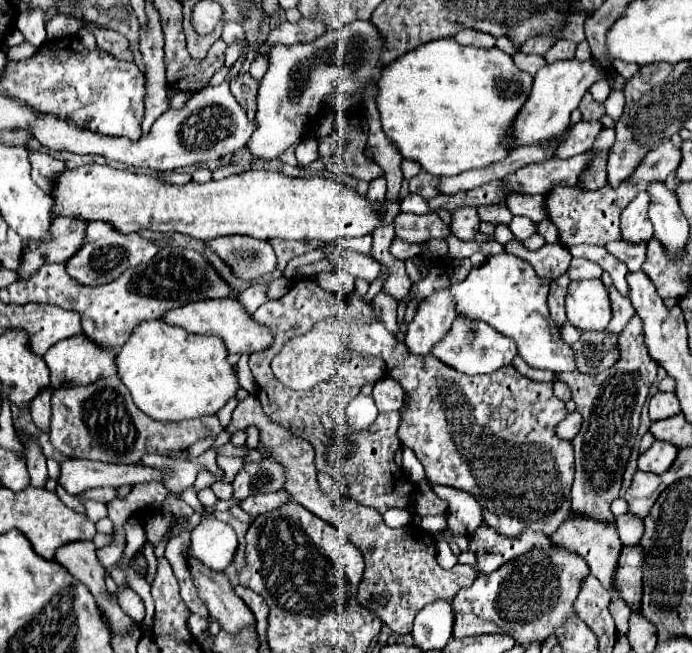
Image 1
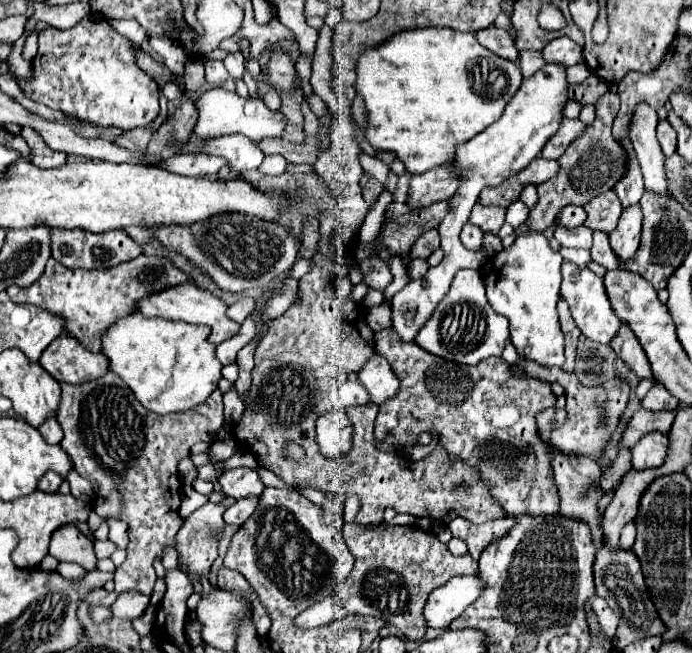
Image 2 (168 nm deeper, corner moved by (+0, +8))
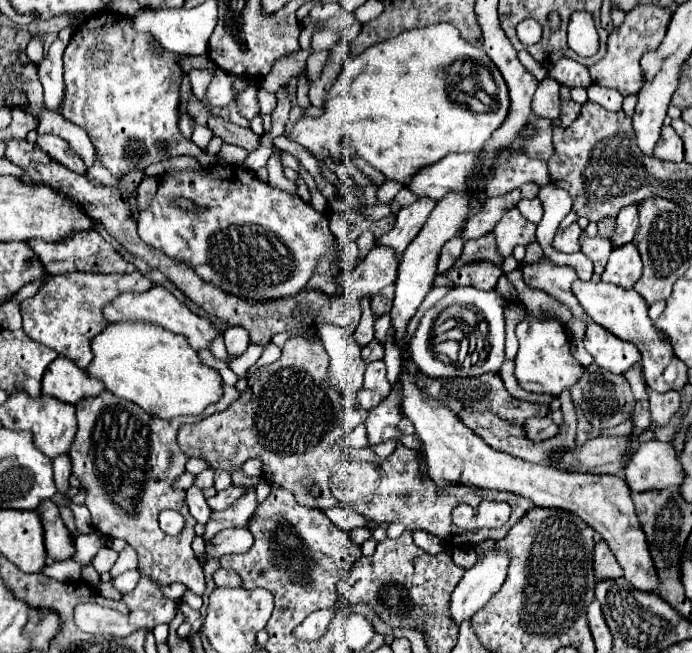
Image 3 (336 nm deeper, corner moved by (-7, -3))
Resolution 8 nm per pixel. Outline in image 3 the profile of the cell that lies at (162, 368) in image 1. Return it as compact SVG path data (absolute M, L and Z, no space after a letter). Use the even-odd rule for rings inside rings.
M116 322L110 324L104 332L100 332L92 340L92 352L94 360L86 368L92 376L100 378L112 394L132 400L140 408L144 408L148 414L158 418L176 418L176 416L194 416L200 414L206 406L216 404L216 400L222 398L222 378L220 372L202 364L198 352L188 346L186 336L172 334L166 328L152 326L146 322Z

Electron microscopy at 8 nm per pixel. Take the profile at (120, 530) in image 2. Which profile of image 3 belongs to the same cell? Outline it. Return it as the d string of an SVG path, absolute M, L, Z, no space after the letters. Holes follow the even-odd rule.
M126 546L126 548L120 552L120 558L118 558L118 562L112 566L110 574L112 574L112 576L118 576L118 574L122 574L122 572L126 572L126 570L136 570L136 566L138 566L136 550L130 548L130 546Z

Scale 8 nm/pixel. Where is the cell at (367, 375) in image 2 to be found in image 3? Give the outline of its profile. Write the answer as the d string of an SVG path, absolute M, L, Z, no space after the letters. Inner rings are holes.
M376 360L376 362L370 362L368 368L366 368L366 374L364 374L364 388L366 390L374 390L382 396L388 396L392 386L386 378L386 364L384 360Z

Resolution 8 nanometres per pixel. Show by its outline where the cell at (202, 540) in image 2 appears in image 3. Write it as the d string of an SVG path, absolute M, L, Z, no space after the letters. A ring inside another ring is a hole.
M248 488L248 492L236 500L236 504L232 504L228 510L224 512L212 512L206 528L204 528L204 542L210 542L220 530L224 528L242 528L248 524L250 516L254 514L256 508L256 494L254 488Z

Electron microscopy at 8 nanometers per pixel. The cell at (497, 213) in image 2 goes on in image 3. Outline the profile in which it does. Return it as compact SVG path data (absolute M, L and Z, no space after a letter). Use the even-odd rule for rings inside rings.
M492 232L476 238L476 240L466 240L462 256L464 260L492 260L494 264L502 266L504 258L500 256L498 248L496 248L496 236Z

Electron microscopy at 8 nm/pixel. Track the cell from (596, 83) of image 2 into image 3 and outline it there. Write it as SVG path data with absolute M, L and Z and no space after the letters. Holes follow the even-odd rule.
M562 88L560 90L560 98L562 98L562 114L560 114L560 120L562 120L562 128L566 128L568 124L572 124L578 116L580 116L580 104L576 104L572 98L570 98L570 88Z

